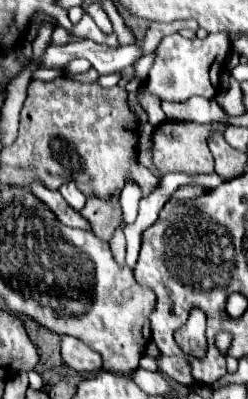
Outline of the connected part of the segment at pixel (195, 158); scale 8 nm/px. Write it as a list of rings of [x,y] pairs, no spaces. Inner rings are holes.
[[[164,122],[156,128],[152,140],[154,164],[162,174],[184,172],[184,174],[208,174],[214,170],[214,158],[208,148],[208,136],[212,130],[224,132],[224,124],[196,124],[196,122]]]

